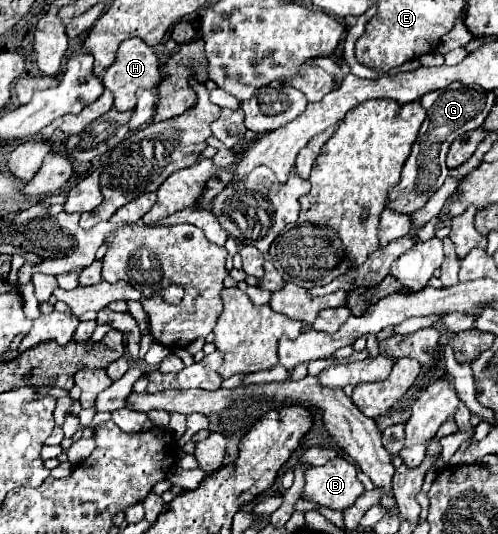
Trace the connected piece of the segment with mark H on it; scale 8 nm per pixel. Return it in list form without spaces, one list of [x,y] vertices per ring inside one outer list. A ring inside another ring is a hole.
[[[125,39],[115,55],[115,61],[105,69],[103,73],[103,85],[113,93],[115,97],[115,109],[117,111],[129,111],[133,109],[133,103],[137,103],[137,91],[139,89],[153,89],[159,79],[159,61],[151,47],[147,47],[141,39]]]

